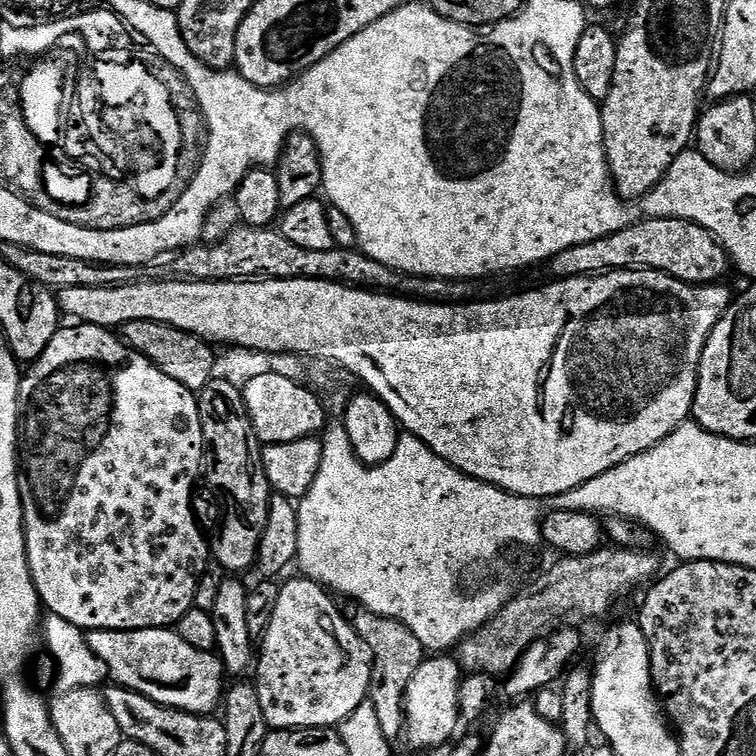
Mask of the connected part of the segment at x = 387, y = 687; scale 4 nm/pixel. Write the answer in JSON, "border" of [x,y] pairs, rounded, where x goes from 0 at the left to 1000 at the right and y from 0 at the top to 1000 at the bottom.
{"border":[[[475,802],[467,806],[467,810],[459,811],[460,821],[492,866],[489,929],[500,944],[500,960],[505,960],[505,971],[522,976],[528,968],[530,972],[536,967],[534,921],[540,917],[542,897],[548,897],[548,886],[553,886],[553,881],[563,872],[563,860],[558,849],[553,849],[553,844],[548,844],[548,839],[532,828],[532,823],[501,815]]]}

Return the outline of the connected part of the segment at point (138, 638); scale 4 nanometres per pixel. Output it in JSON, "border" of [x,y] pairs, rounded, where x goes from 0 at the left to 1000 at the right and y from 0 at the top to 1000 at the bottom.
{"border":[[[177,831],[157,836],[115,837],[122,864],[138,878],[142,893],[160,910],[197,921],[221,937],[274,947],[292,935],[299,890],[290,866],[257,860],[228,831]]]}

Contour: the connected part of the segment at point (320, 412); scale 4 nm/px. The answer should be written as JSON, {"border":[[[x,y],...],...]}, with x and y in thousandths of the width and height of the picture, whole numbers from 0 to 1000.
{"border":[[[348,495],[329,503],[320,513],[325,542],[336,563],[336,574],[345,589],[382,587],[390,582],[406,582],[427,573],[431,546],[427,534],[407,511],[396,509],[376,495]]]}

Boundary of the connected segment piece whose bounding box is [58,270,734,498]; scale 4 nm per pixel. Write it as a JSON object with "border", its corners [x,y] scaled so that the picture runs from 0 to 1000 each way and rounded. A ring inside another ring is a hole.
{"border":[[[837,357],[835,360],[800,360],[791,365],[761,365],[753,370],[739,368],[721,381],[693,386],[689,392],[672,392],[668,397],[636,396],[634,399],[594,402],[562,399],[554,394],[536,394],[529,389],[509,389],[484,381],[467,381],[443,376],[440,370],[202,370],[184,376],[163,376],[155,381],[115,381],[82,384],[77,389],[79,411],[86,419],[108,429],[128,429],[144,437],[157,435],[172,426],[202,423],[224,429],[242,439],[254,439],[267,450],[291,458],[328,460],[332,464],[381,466],[386,470],[413,470],[437,475],[458,484],[488,520],[522,548],[536,573],[553,578],[574,601],[599,614],[628,635],[651,640],[683,656],[729,659],[759,648],[791,627],[802,627],[812,616],[870,590],[898,561],[914,552],[921,520],[921,493],[926,489],[929,463],[955,415],[968,403],[971,386],[950,376],[909,376],[878,360]]]}

